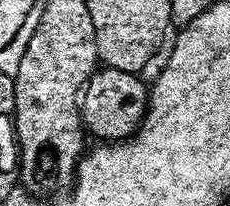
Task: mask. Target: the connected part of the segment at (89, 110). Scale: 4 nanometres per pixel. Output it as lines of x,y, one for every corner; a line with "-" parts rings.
98,66
81,92
81,121
90,136
97,141
124,141
136,133
149,105
149,87
140,74

